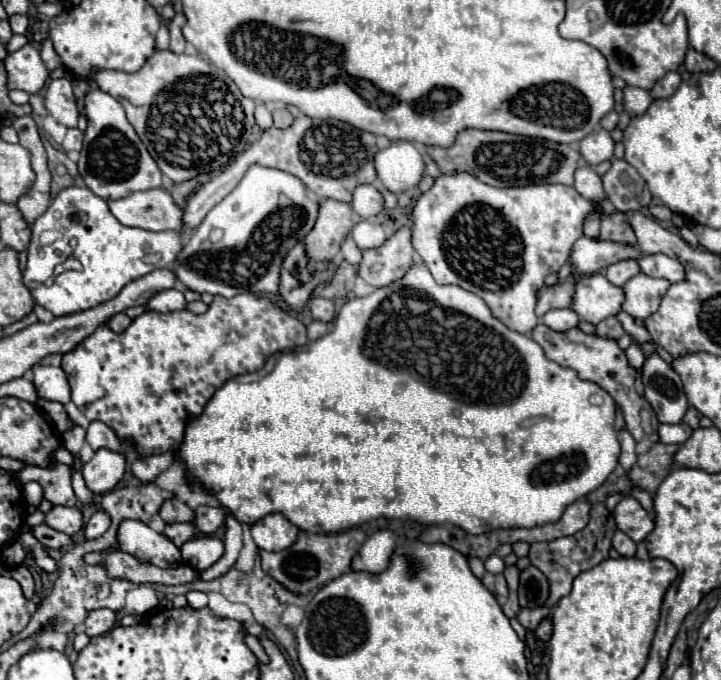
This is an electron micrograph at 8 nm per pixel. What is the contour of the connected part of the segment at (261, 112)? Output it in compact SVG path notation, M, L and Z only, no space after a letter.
M262 103L256 107L256 123L258 123L262 129L270 129L270 127L272 127L272 115L270 115L268 107L262 105Z

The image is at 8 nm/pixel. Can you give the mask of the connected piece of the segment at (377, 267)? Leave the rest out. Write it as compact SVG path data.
M404 225L380 247L364 251L364 259L358 265L360 277L374 287L386 287L402 279L414 265L414 247L410 243L410 235L410 225Z

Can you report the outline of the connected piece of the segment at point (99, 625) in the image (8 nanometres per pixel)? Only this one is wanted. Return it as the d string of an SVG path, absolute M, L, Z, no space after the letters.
M94 609L84 619L86 635L88 637L104 635L106 631L110 631L110 627L114 627L114 623L116 623L116 613L112 609Z

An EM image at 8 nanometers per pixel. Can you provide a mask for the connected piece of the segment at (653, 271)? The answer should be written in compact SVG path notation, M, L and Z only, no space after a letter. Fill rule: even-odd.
M656 253L656 255L644 255L640 261L640 267L646 275L650 277L664 277L670 283L676 281L684 281L686 279L686 271L684 265L678 259L672 259L664 253Z

